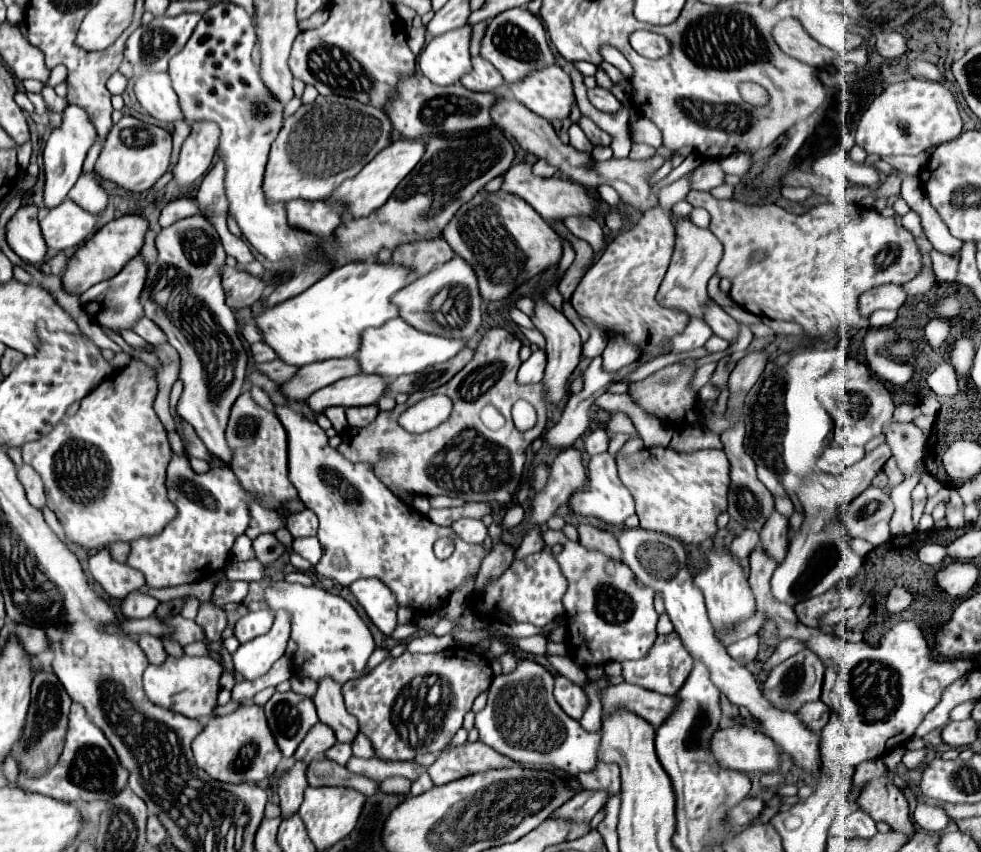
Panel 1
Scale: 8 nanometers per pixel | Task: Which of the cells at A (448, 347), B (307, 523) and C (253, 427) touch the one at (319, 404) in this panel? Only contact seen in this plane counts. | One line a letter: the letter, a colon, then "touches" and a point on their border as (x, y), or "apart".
A: touches (374, 374)
B: apart
C: apart

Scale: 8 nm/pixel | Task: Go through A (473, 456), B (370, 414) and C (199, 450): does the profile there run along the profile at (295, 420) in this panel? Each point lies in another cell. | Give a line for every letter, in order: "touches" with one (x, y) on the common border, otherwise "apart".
A: touches (373, 470)
B: apart
C: apart

